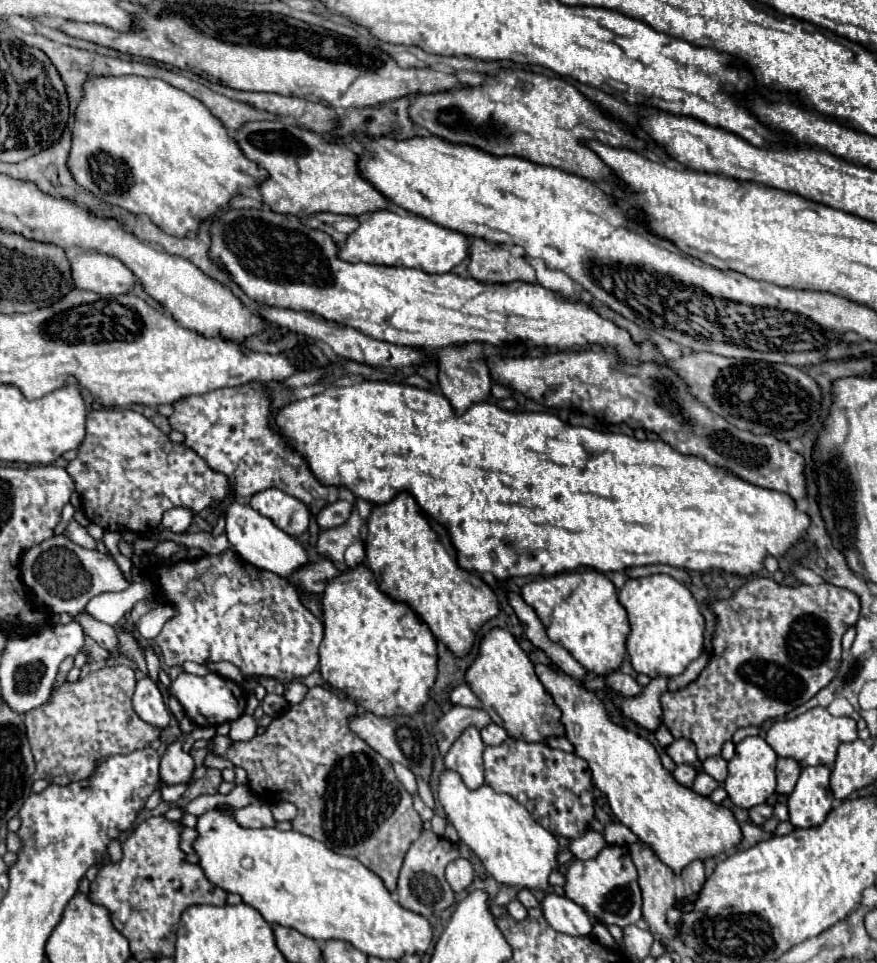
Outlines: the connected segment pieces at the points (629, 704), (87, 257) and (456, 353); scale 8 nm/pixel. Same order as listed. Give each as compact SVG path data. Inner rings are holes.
M655 677L651 683L643 689L641 695L633 699L623 699L615 695L617 707L621 707L623 715L629 719L635 719L641 727L655 731L657 725L661 723L661 705L659 705L659 695L667 691L667 679L665 677Z
M79 253L71 261L71 279L77 289L103 297L129 293L135 283L133 273L119 259L101 253Z
M469 343L463 347L445 347L437 351L439 361L439 385L443 395L451 401L457 415L463 415L471 405L487 401L491 397L491 377L485 365L485 347L481 343Z

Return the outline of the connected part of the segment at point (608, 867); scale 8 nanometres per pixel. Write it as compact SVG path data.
M607 845L591 861L573 861L565 871L563 889L571 901L579 901L579 905L587 909L587 915L599 923L627 927L643 917L637 869L625 845Z

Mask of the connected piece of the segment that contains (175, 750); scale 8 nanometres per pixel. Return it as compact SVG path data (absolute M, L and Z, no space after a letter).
M181 733L177 741L173 741L171 745L167 745L165 755L161 757L161 779L167 785L175 785L175 783L189 783L191 775L193 775L193 757L185 751L185 741L187 741L189 733Z

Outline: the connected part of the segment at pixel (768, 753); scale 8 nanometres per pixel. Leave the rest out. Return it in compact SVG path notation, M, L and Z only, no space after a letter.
M747 737L737 743L735 757L729 761L729 777L723 783L735 807L751 809L755 805L765 803L775 793L775 761L777 753L761 737Z

